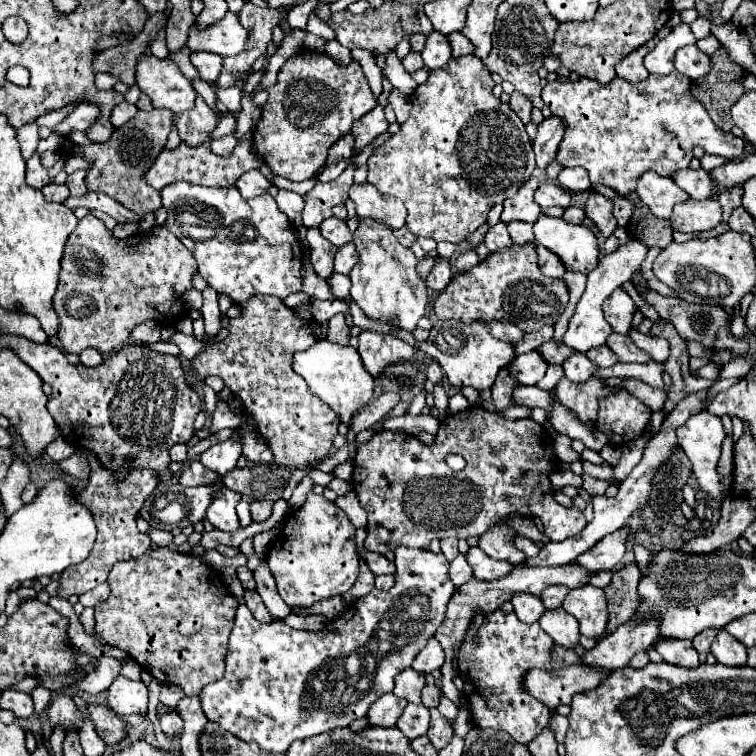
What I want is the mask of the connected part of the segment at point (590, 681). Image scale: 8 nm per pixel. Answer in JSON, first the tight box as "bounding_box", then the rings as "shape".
{"bounding_box":[523,665,609,709],"shape":[[[585,665],[559,667],[559,669],[527,669],[523,675],[523,689],[549,709],[569,705],[575,693],[595,689],[609,673],[603,669],[585,669]]]}

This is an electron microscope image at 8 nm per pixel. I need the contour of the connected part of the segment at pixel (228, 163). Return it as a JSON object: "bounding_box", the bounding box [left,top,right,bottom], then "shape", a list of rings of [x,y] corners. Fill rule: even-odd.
{"bounding_box":[145,137,263,191],"shape":[[[249,137],[241,139],[229,157],[215,155],[207,145],[205,147],[189,147],[181,141],[175,149],[163,149],[157,155],[153,165],[145,173],[145,181],[147,181],[147,185],[151,185],[157,191],[175,181],[189,181],[189,183],[203,185],[203,187],[231,187],[237,183],[237,179],[243,173],[247,173],[251,169],[259,169],[261,165],[263,165],[263,159],[259,161],[259,153],[253,145],[253,139],[249,139]]]}

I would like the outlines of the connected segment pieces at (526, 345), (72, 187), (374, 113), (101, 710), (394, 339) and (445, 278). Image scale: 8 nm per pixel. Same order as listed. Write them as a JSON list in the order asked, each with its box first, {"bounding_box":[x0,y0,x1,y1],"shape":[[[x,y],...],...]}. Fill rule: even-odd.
[{"bounding_box":[515,325,553,353],"shape":[[[545,325],[543,329],[535,331],[535,333],[527,333],[523,337],[523,341],[519,341],[515,345],[515,353],[529,353],[533,349],[537,349],[539,345],[543,345],[545,341],[549,341],[553,337],[553,325]]]},{"bounding_box":[65,169,87,197],"shape":[[[79,169],[79,171],[71,173],[71,175],[67,175],[65,185],[69,187],[69,191],[71,191],[73,197],[85,195],[85,191],[87,191],[87,187],[85,187],[85,175],[87,175],[87,171],[83,171],[83,169]]]},{"bounding_box":[353,105,389,155],"shape":[[[377,105],[375,109],[371,109],[369,113],[365,113],[365,117],[357,119],[353,123],[353,135],[355,135],[355,155],[365,147],[369,145],[377,135],[385,133],[389,127],[389,123],[385,121],[385,115],[383,115],[383,107]]]},{"bounding_box":[87,705,127,747],"shape":[[[87,705],[87,713],[89,713],[89,719],[95,725],[97,735],[105,741],[107,747],[115,747],[127,737],[125,723],[109,707],[105,707],[105,705]]]},{"bounding_box":[357,331,415,375],"shape":[[[361,331],[359,335],[359,347],[357,347],[365,369],[371,375],[381,373],[387,365],[411,359],[415,349],[407,341],[403,341],[397,335],[383,335],[379,331]]]},{"bounding_box":[427,259,451,291],"shape":[[[441,259],[441,263],[435,265],[435,269],[433,269],[433,273],[431,273],[431,277],[429,277],[427,281],[429,281],[427,287],[429,287],[431,291],[443,291],[443,289],[449,285],[449,281],[451,281],[449,259]]]}]

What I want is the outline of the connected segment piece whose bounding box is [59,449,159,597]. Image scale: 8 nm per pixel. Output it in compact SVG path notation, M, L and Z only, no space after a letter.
M77 449L77 451L87 457L89 467L91 467L89 485L85 491L79 493L79 501L93 511L99 533L97 533L97 541L89 553L89 559L85 559L85 565L71 565L69 569L65 569L65 573L61 573L59 597L81 595L81 593L105 583L111 567L117 561L135 559L149 549L151 537L143 535L137 529L135 521L137 521L137 513L139 513L143 501L159 485L159 475L153 469L131 469L131 471L125 471L121 481L117 481L115 473L111 469L103 467L101 461L97 457L93 457L93 453L89 453L87 449Z

